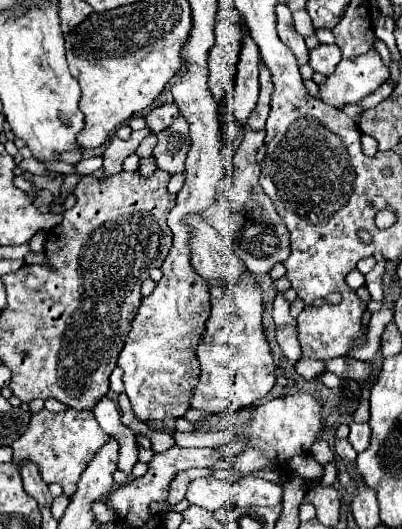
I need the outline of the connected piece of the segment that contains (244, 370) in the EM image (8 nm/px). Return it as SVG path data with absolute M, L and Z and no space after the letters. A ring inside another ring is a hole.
M248 271L244 273L244 279L236 283L236 287L220 287L220 283L216 283L214 279L210 283L210 301L212 301L212 313L206 323L202 341L196 349L196 357L200 363L200 379L196 385L196 393L192 393L190 409L206 413L230 413L246 405L252 405L254 401L270 393L270 389L276 385L276 373L274 373L276 365L262 327L262 291L256 279Z

